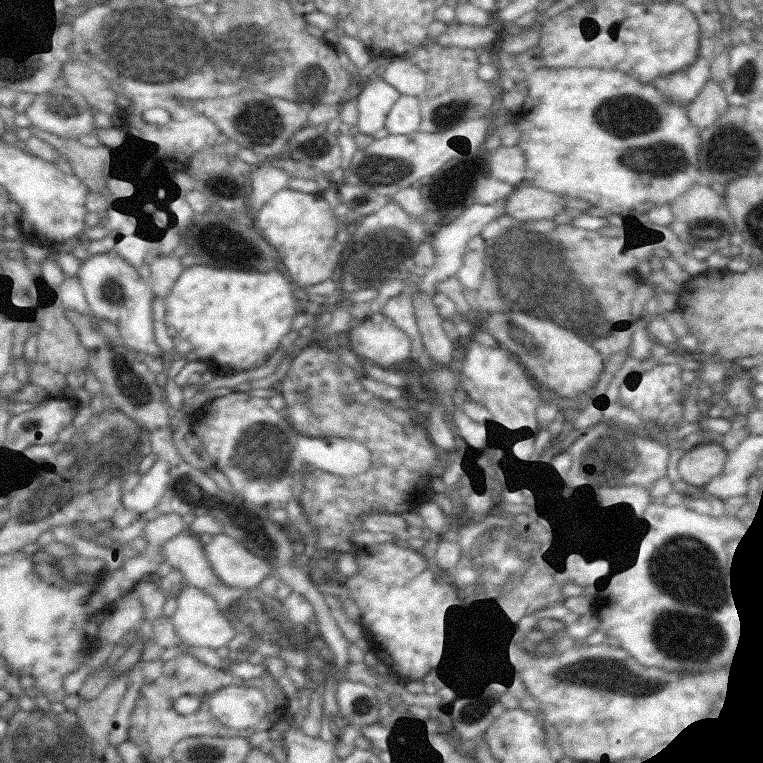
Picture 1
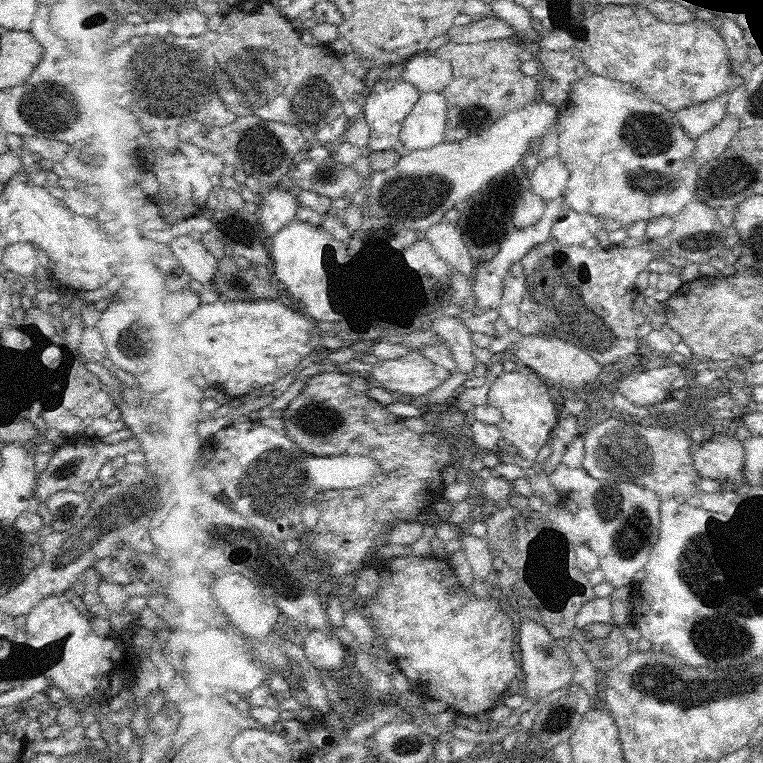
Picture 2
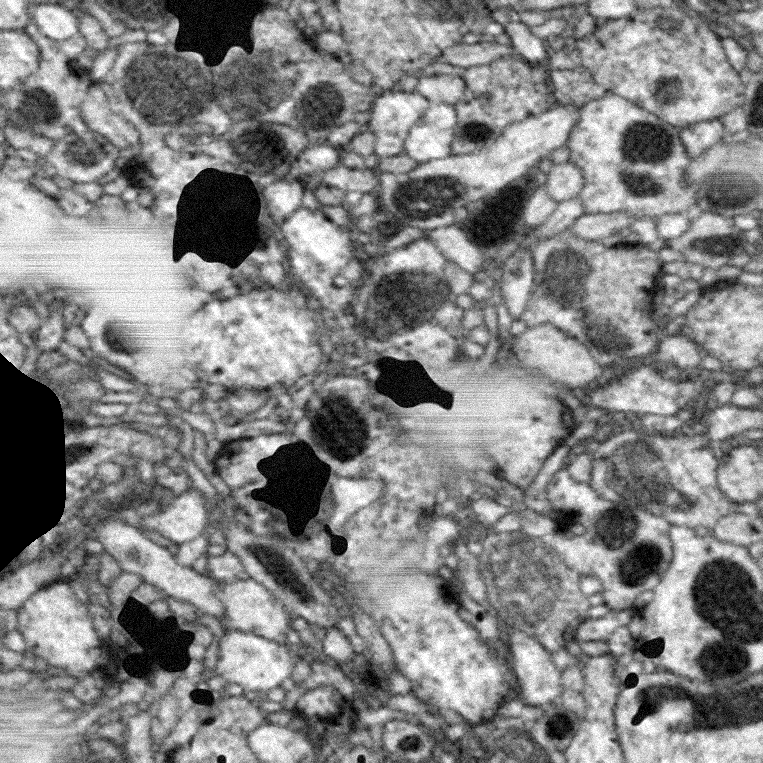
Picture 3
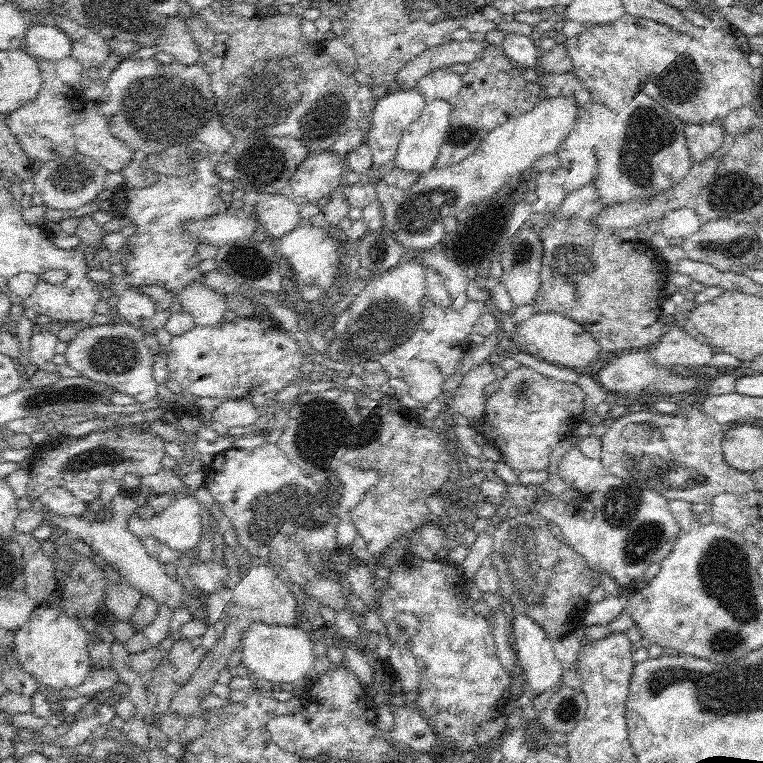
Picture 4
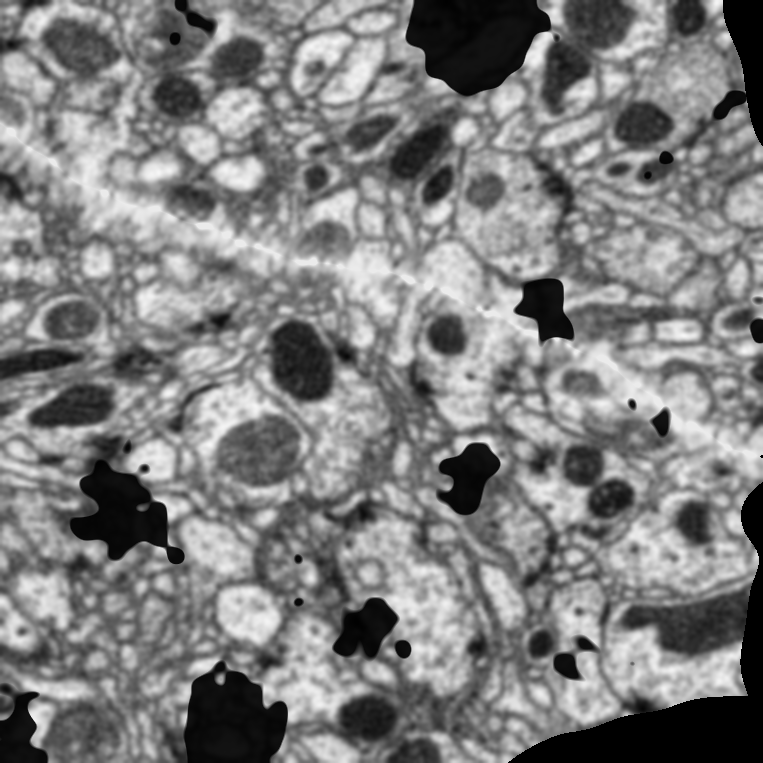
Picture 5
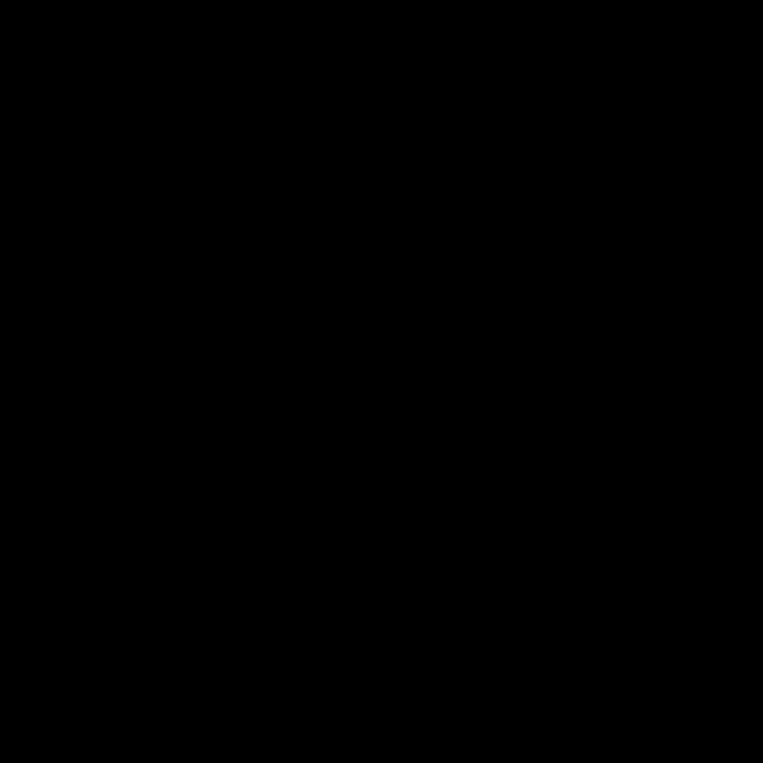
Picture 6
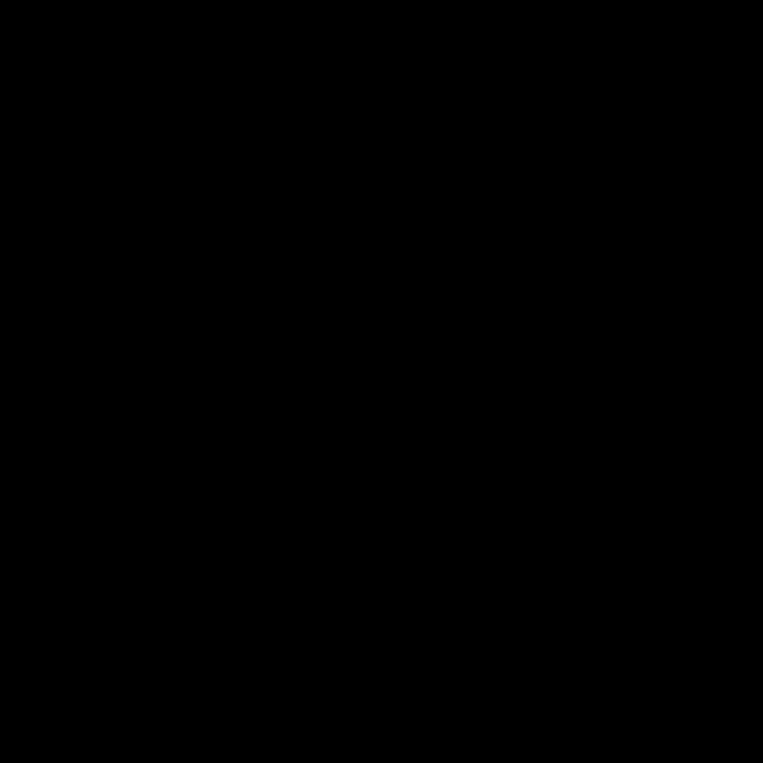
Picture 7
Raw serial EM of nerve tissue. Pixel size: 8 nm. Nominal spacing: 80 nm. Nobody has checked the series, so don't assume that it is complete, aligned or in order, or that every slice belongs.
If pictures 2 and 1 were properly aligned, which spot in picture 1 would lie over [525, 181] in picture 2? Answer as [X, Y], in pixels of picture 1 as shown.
[490, 164]

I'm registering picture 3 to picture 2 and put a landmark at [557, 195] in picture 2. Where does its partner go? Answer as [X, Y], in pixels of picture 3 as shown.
[564, 198]

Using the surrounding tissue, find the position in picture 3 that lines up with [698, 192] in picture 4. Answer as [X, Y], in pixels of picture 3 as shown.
[691, 196]

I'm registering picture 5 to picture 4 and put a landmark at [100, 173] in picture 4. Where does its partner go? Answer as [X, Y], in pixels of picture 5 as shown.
[29, 110]

